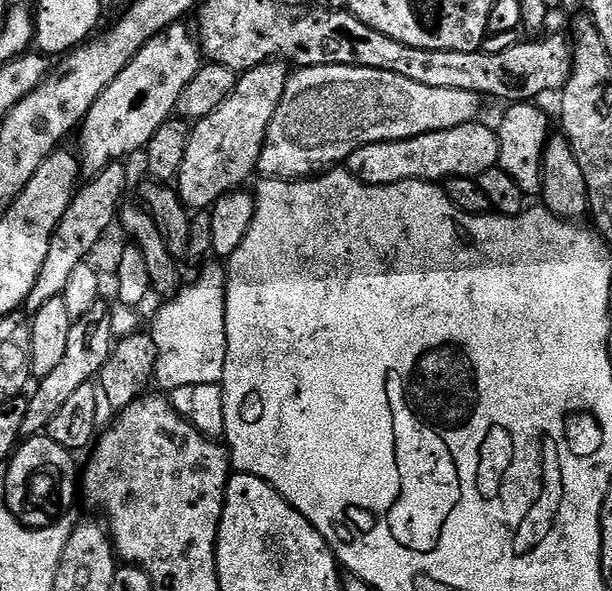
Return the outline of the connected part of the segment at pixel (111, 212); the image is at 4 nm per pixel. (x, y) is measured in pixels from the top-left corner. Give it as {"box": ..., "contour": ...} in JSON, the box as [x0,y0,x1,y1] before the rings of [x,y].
{"box":[26,162,128,313],"contour":[[[123,162],[111,163],[102,173],[91,176],[73,195],[64,216],[60,218],[58,229],[50,243],[50,253],[46,253],[46,262],[42,265],[42,273],[38,273],[38,281],[34,281],[34,289],[30,289],[26,307],[35,313],[46,305],[46,301],[61,298],[73,270],[89,258],[87,256],[100,243],[100,238],[107,233],[118,219],[118,212],[125,202],[124,190],[128,187],[128,171]]]}

